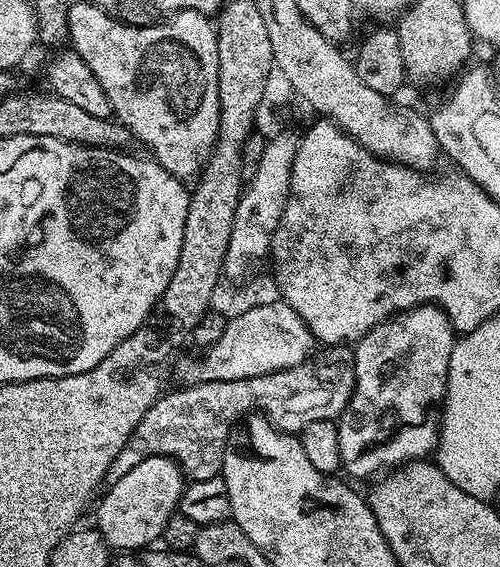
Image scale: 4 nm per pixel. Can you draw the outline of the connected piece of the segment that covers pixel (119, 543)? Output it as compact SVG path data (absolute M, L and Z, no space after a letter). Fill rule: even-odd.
M171 457L142 459L138 467L126 471L118 483L107 486L99 498L96 509L95 528L116 551L144 551L161 540L163 529L177 512L180 497L184 494L186 478L177 461Z

